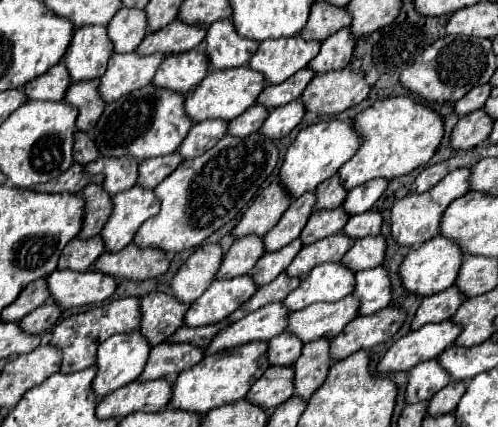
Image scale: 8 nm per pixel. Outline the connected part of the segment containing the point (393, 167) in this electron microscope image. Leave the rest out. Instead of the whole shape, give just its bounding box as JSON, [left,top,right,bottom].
[338,95,444,189]

